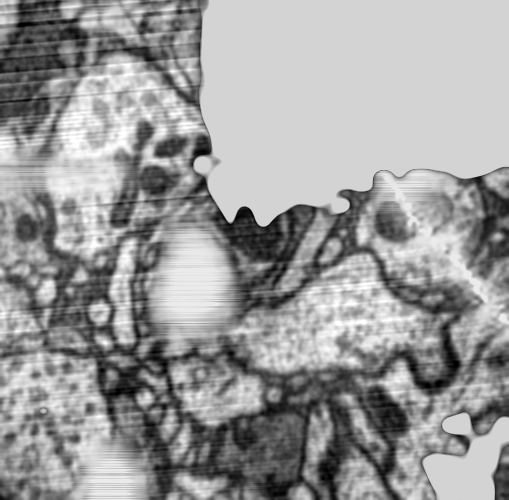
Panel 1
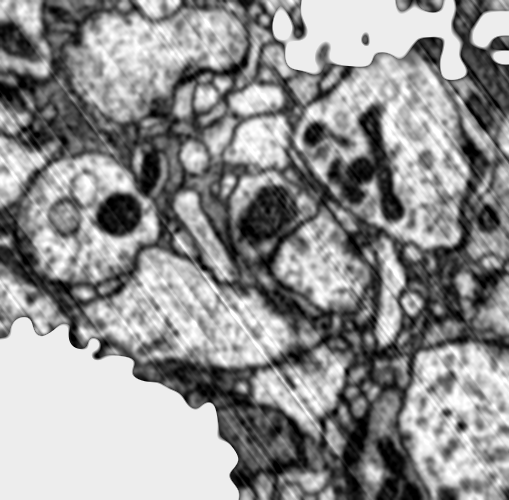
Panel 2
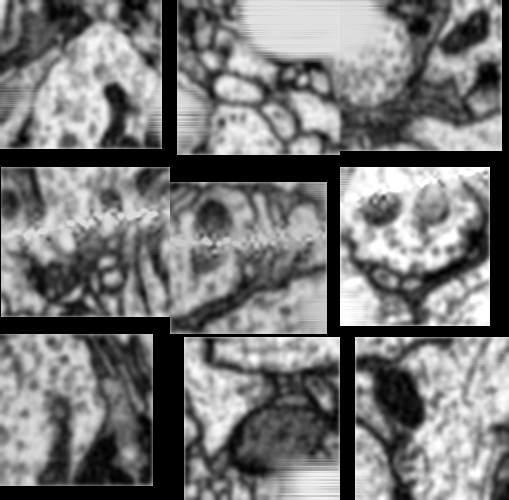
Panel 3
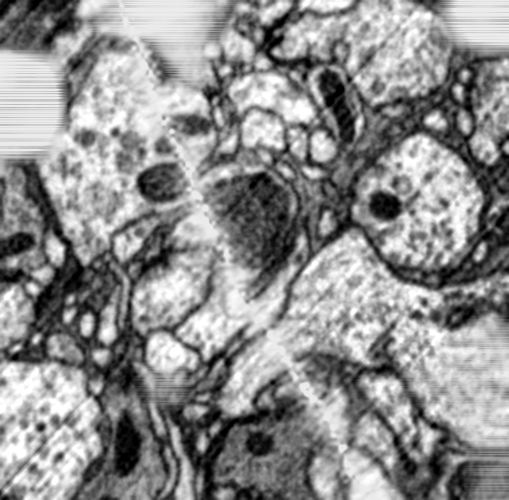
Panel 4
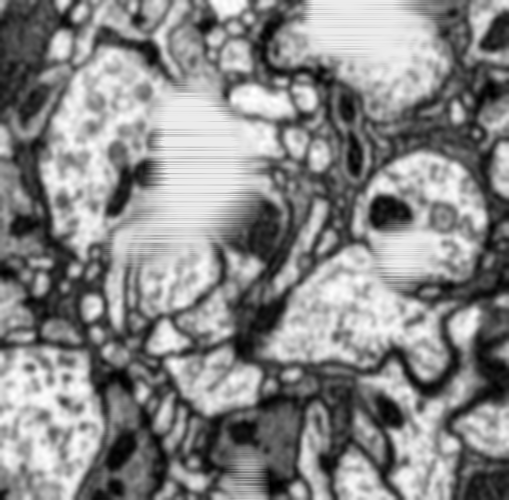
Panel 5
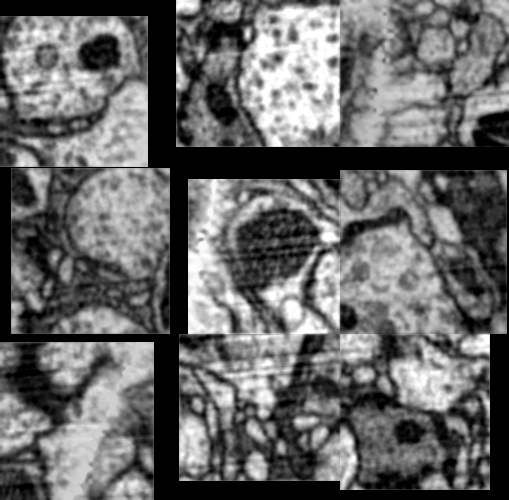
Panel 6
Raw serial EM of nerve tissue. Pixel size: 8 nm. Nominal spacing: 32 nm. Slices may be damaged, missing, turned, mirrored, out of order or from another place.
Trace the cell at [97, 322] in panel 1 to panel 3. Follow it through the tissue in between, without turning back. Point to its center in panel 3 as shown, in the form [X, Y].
[112, 280]

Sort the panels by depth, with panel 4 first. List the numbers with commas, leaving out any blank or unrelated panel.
4, 6, 5, 1, 2, 3

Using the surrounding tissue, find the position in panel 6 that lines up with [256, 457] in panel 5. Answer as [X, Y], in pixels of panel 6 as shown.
[400, 457]

